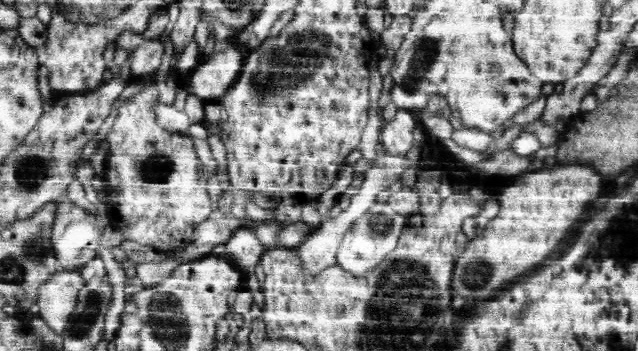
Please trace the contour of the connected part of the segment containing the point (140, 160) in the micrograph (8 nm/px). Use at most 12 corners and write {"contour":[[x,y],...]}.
{"contour":[[152,85],[106,139],[104,207],[165,252],[212,214],[192,139],[159,126]]}

